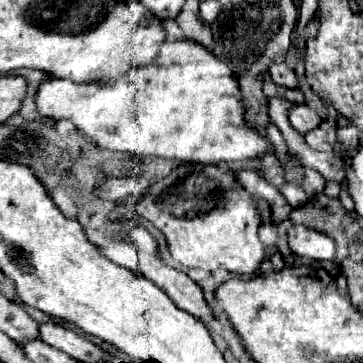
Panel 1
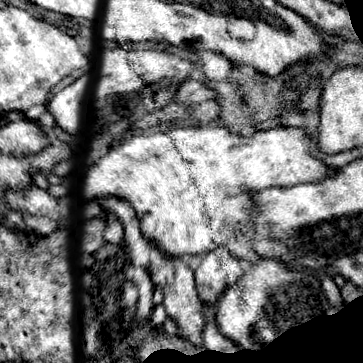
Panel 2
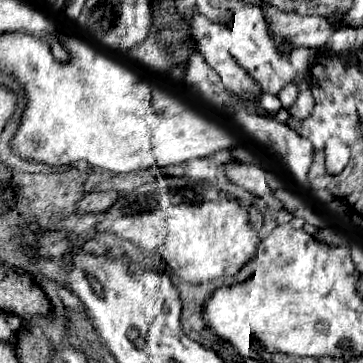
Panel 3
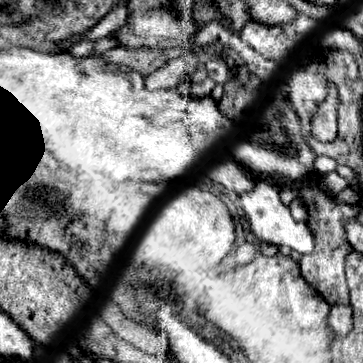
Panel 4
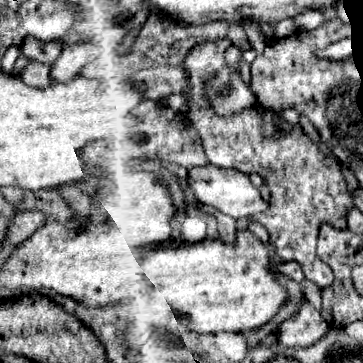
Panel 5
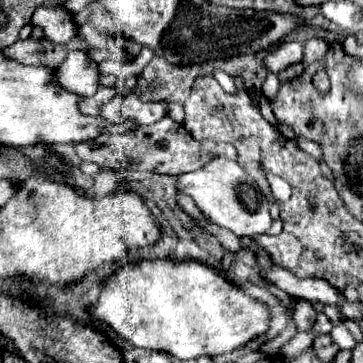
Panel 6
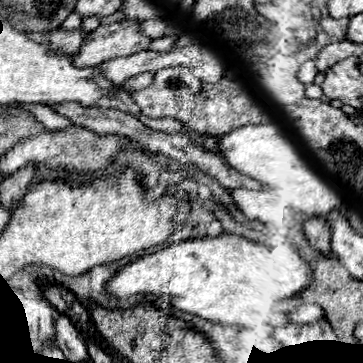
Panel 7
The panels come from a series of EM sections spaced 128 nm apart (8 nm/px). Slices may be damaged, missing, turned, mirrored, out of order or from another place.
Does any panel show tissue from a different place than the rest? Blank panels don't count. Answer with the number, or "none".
none

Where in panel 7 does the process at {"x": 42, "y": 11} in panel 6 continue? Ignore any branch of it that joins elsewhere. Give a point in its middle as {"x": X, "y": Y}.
{"x": 105, "y": 1}

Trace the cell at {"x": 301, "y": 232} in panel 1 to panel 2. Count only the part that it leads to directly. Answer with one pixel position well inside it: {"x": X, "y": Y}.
{"x": 21, "y": 137}

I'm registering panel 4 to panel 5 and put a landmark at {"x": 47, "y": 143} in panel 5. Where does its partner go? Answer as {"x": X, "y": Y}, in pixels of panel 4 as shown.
{"x": 111, "y": 132}

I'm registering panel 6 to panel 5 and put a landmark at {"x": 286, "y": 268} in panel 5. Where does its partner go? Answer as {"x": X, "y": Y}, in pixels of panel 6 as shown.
{"x": 294, "y": 296}

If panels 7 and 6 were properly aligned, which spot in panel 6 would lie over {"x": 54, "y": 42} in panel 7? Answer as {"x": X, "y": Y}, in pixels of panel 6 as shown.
{"x": 4, "y": 61}

